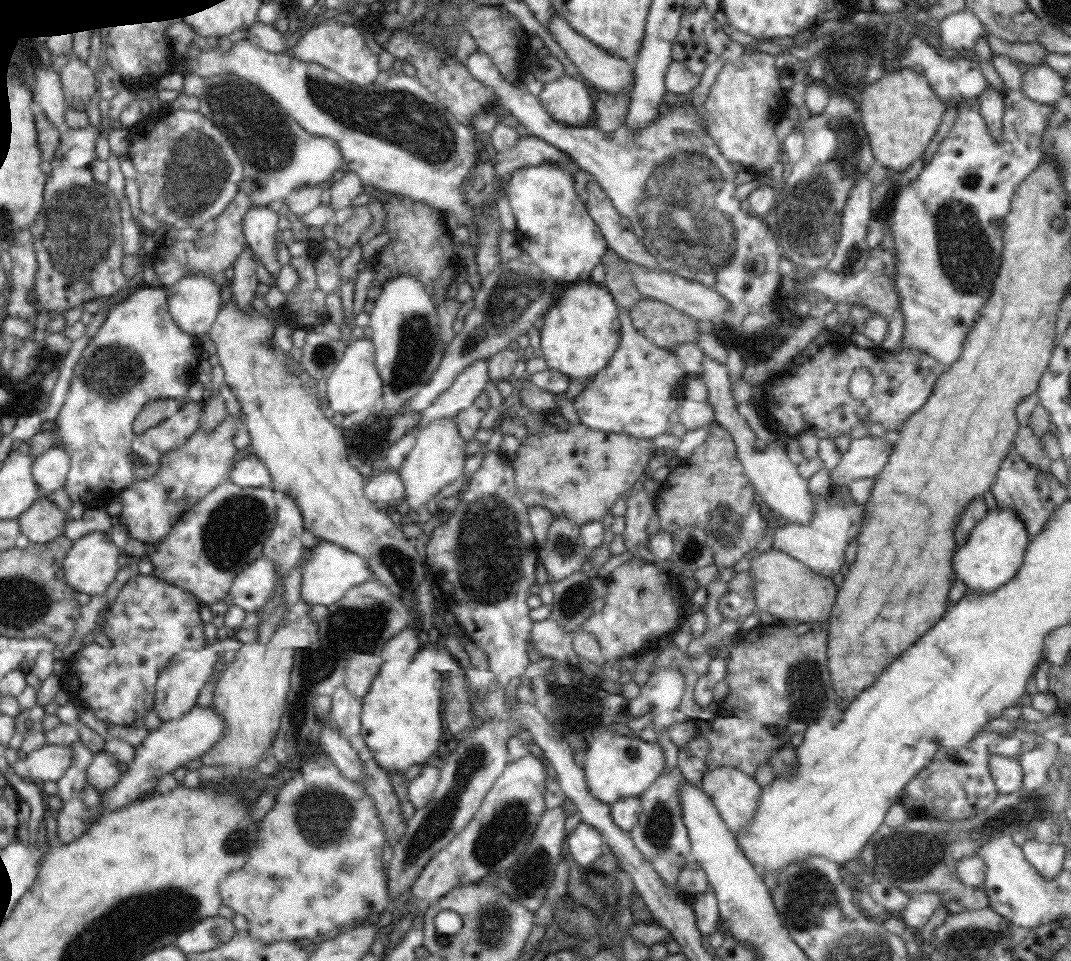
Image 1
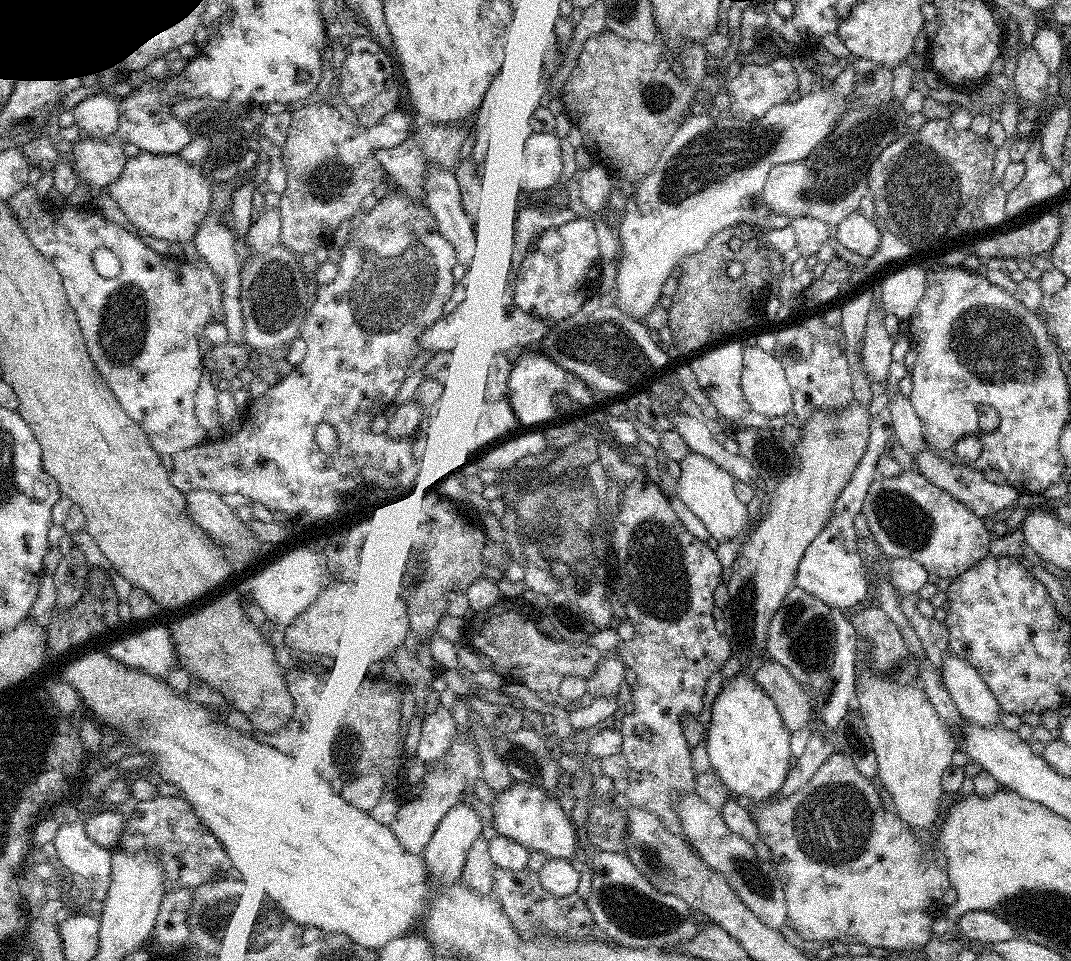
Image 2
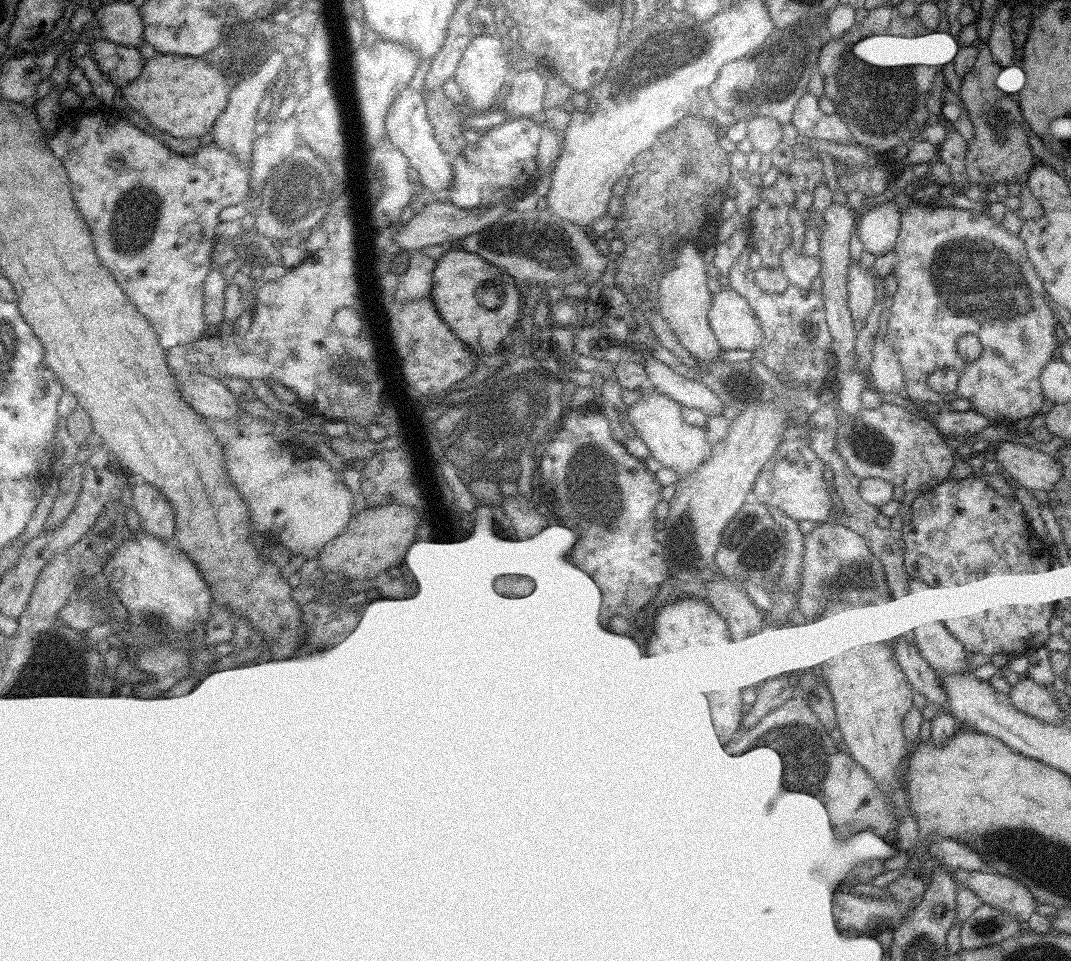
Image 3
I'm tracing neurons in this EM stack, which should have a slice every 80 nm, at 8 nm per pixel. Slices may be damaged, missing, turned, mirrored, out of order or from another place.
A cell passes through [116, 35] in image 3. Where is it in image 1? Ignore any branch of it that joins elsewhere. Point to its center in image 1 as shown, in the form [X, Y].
[959, 31]

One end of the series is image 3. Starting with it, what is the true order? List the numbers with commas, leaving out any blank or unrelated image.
3, 2, 1

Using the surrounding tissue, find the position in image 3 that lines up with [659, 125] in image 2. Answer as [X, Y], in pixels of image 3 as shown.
[604, 24]

